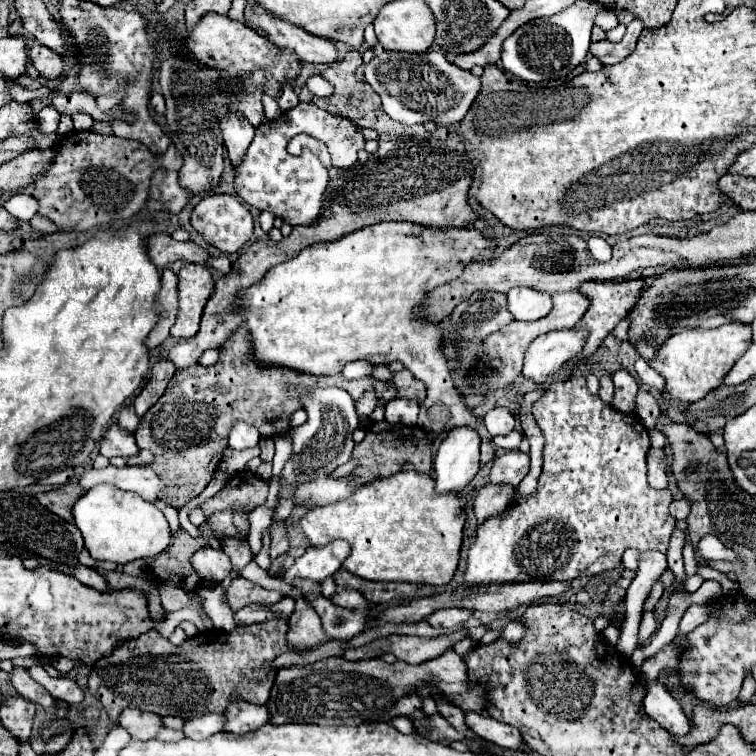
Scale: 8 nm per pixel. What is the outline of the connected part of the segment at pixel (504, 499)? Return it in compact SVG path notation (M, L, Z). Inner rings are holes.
M484 485L474 499L474 515L478 525L486 523L486 519L502 515L512 499L514 489L510 485Z

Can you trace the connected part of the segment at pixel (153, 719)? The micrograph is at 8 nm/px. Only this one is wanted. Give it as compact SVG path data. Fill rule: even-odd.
M124 709L118 717L118 725L126 727L134 739L154 739L158 731L164 727L162 717L138 709Z

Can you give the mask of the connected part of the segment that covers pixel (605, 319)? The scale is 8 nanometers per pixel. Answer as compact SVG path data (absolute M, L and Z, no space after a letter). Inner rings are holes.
M636 279L636 281L586 281L586 283L582 283L582 285L578 287L578 291L580 291L582 295L586 295L586 299L588 299L588 303L590 303L586 315L580 319L580 321L584 323L584 327L588 329L588 339L586 339L586 343L584 343L584 347L582 347L582 353L578 353L574 359L570 359L566 365L562 365L562 371L560 371L562 379L568 379L568 377L572 375L574 365L576 365L580 359L592 355L592 353L602 345L602 341L604 341L604 337L608 335L608 331L612 331L614 325L620 323L620 321L628 315L628 311L634 307L634 303L636 303L636 299L638 299L642 287L644 287L644 281L640 281L640 279Z

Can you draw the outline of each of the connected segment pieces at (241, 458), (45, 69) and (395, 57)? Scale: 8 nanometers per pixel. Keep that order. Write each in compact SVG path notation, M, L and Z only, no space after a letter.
M259 446L254 447L254 449L246 449L246 451L236 451L236 449L226 449L224 451L224 461L228 463L228 471L230 473L238 473L238 471L242 471L244 469L244 465L252 459L252 457L256 457L256 455L260 455Z
M32 39L30 49L28 49L28 55L30 55L34 67L40 71L42 77L54 79L54 77L60 77L62 75L62 69L64 69L62 57L56 51L50 51L48 47L40 45L36 39Z
M428 49L424 53L384 51L376 55L364 69L366 81L380 95L384 111L404 125L434 121L438 125L456 125L470 109L480 91L480 79L470 71L454 67L442 53Z

